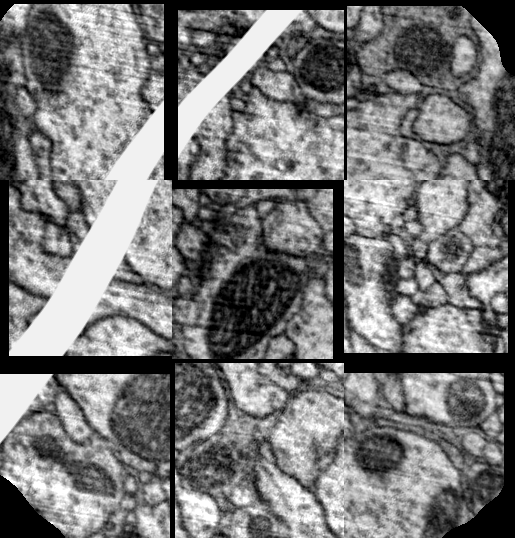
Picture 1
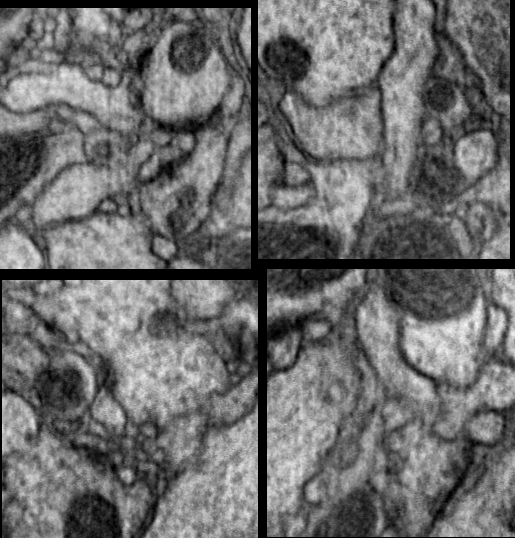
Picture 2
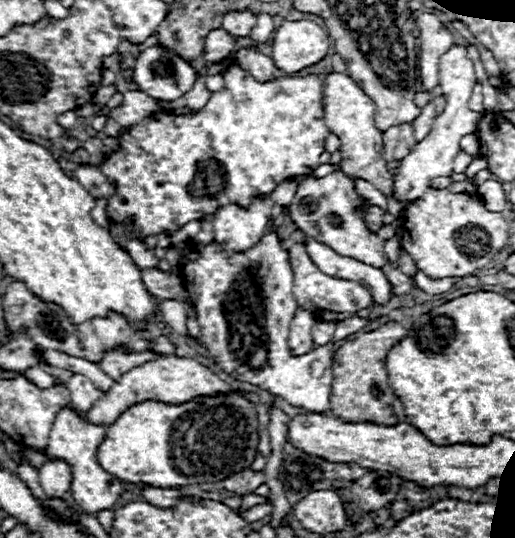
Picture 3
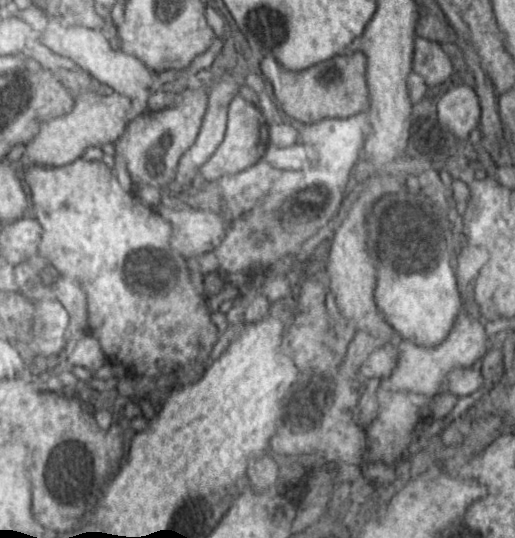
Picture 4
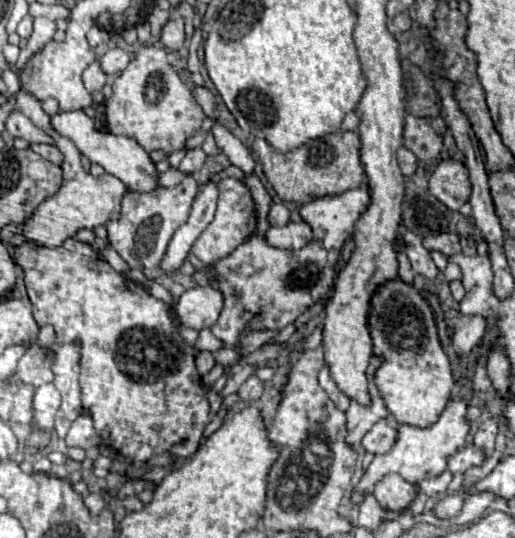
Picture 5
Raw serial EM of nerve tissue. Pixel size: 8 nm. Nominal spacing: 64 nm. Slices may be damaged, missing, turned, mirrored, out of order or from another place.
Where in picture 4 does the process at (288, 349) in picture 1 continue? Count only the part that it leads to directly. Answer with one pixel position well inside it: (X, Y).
(299, 158)

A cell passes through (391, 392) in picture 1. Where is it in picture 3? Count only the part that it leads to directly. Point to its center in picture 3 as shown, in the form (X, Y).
(440, 287)

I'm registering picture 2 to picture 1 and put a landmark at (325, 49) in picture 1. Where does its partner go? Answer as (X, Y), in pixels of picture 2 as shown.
(50, 403)

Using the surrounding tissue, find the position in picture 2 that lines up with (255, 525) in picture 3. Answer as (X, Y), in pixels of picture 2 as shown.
(499, 216)

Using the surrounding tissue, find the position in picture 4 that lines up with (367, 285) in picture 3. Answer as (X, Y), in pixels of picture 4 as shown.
(227, 97)

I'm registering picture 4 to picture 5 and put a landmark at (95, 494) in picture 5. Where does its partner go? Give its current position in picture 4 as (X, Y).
(102, 414)

